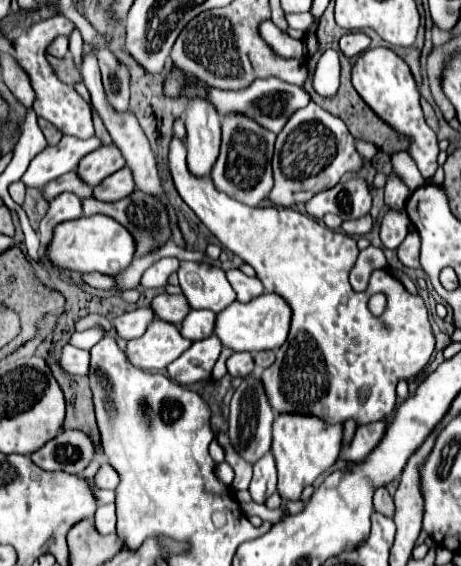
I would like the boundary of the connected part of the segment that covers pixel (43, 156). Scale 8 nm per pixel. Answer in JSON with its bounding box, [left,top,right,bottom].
[22,135,102,189]

